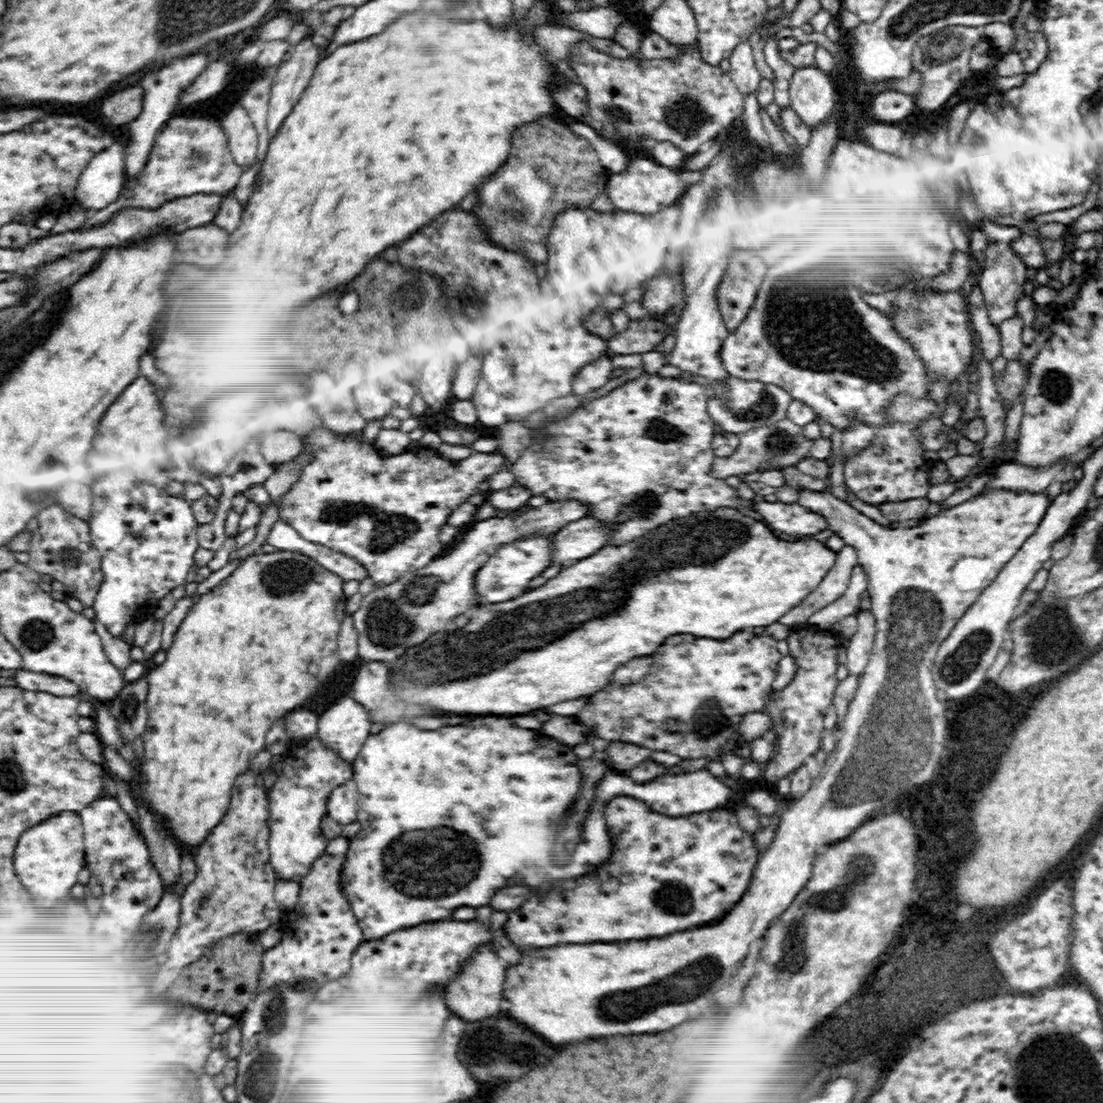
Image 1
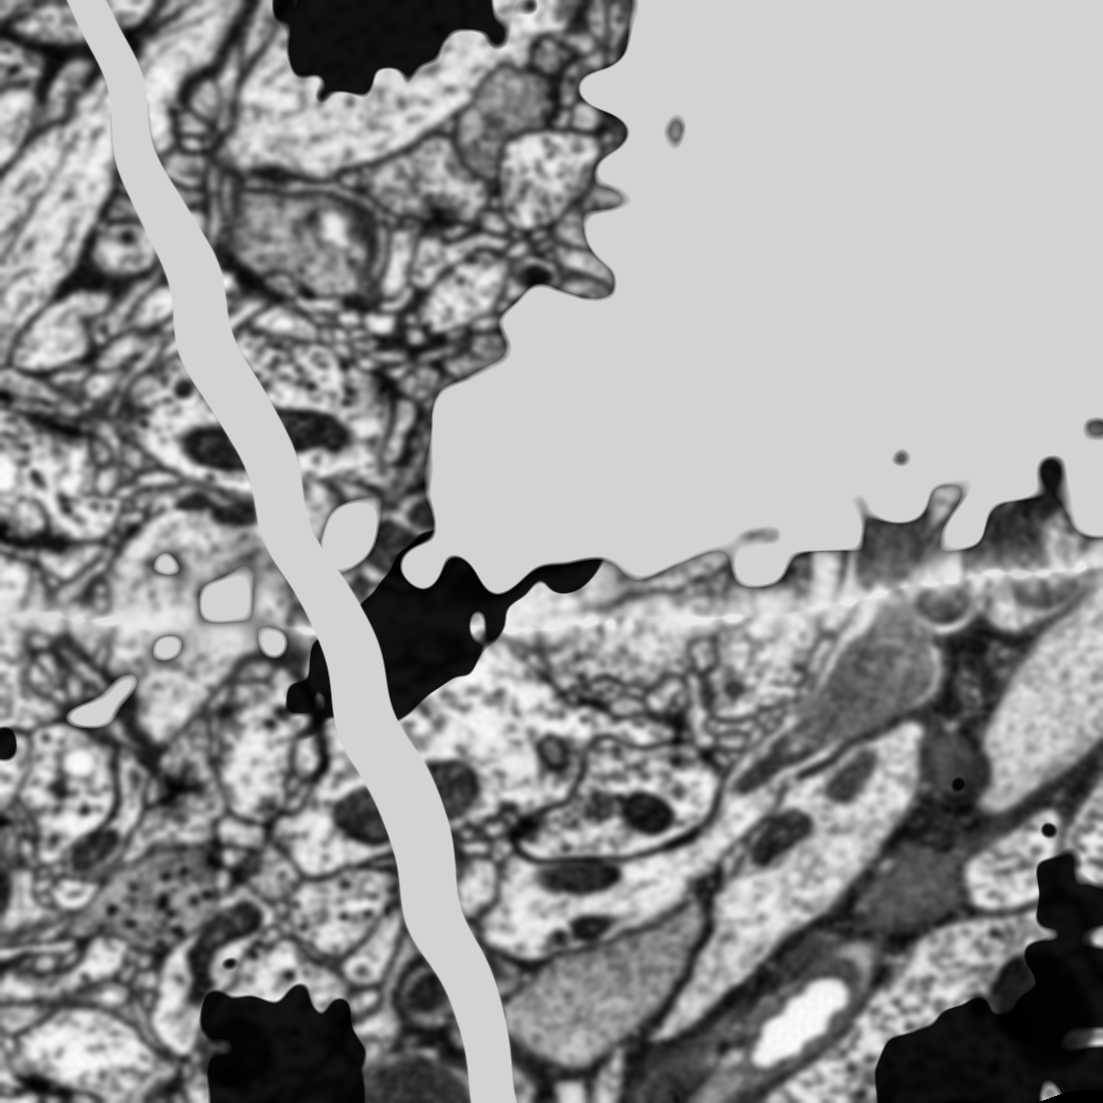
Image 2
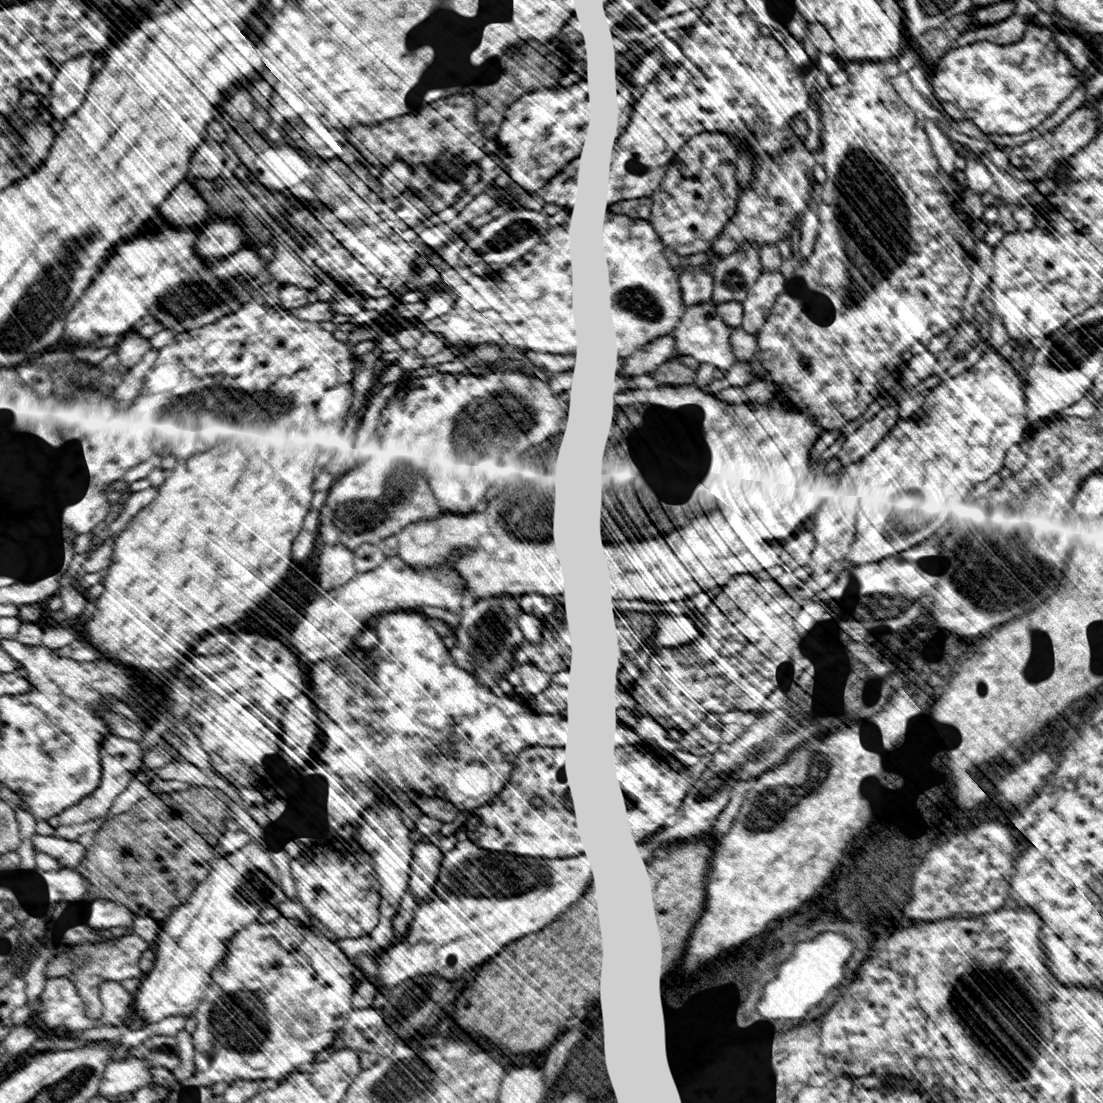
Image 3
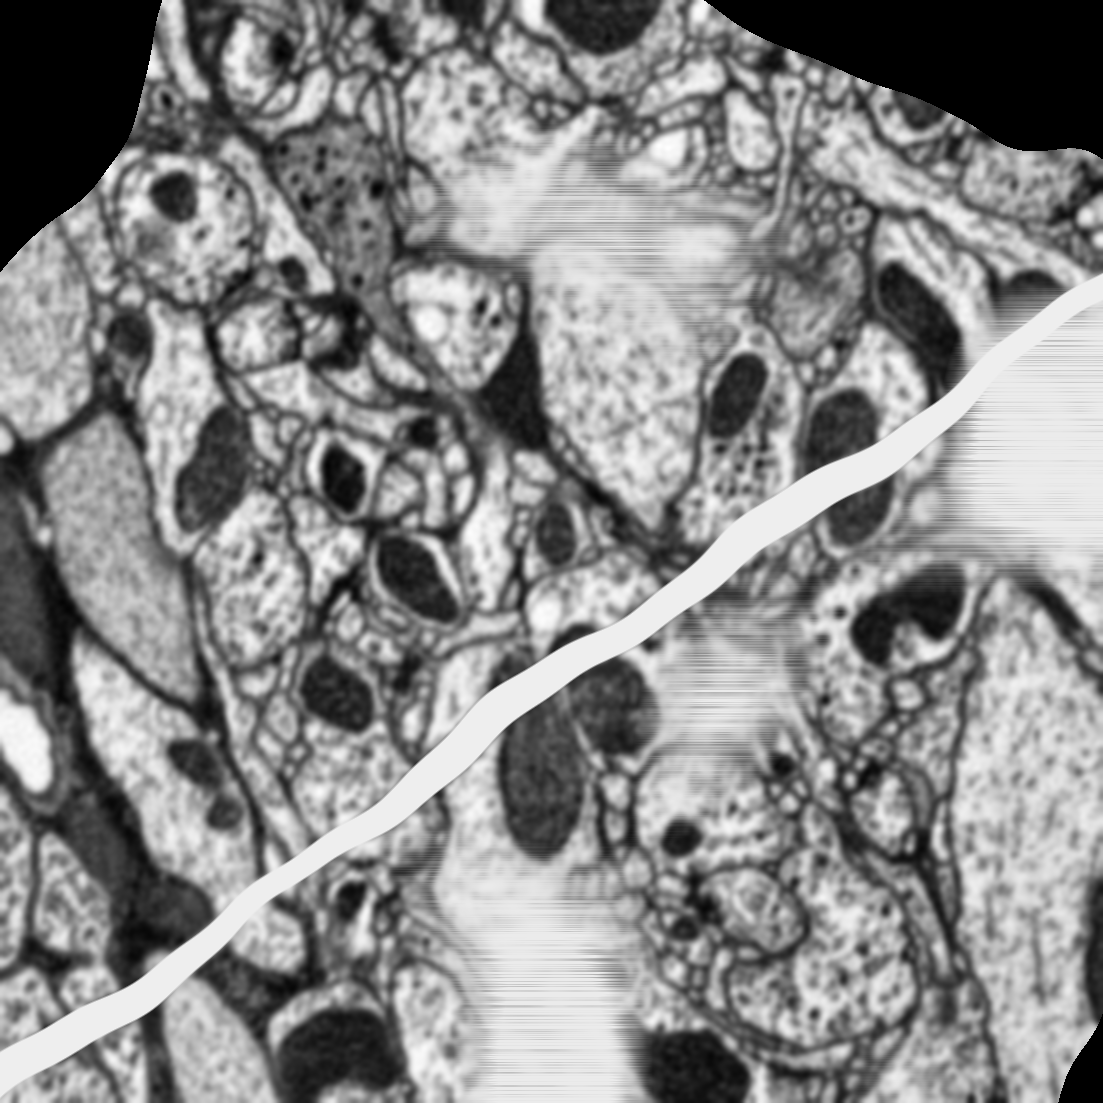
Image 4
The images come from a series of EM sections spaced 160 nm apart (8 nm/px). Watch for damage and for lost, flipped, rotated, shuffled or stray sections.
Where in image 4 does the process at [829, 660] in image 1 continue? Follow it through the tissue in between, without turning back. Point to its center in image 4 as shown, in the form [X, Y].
[354, 783]

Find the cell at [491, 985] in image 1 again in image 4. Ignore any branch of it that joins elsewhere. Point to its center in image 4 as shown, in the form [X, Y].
[261, 431]

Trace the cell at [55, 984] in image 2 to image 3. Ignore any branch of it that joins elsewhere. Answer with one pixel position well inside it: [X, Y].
[102, 913]

